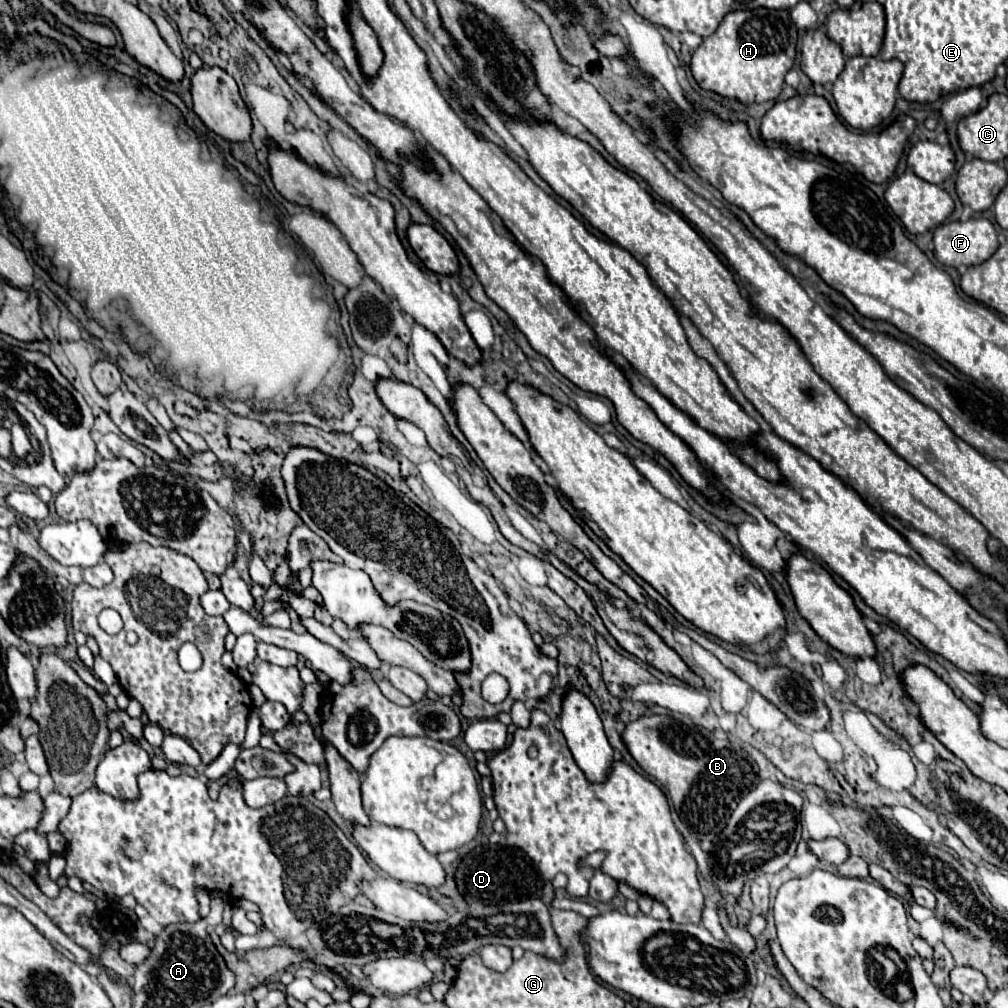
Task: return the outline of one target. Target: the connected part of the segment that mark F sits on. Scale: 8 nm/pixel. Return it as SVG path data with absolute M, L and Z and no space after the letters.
M985 218L947 222L933 232L935 256L945 266L973 266L985 262L997 250L997 232Z

